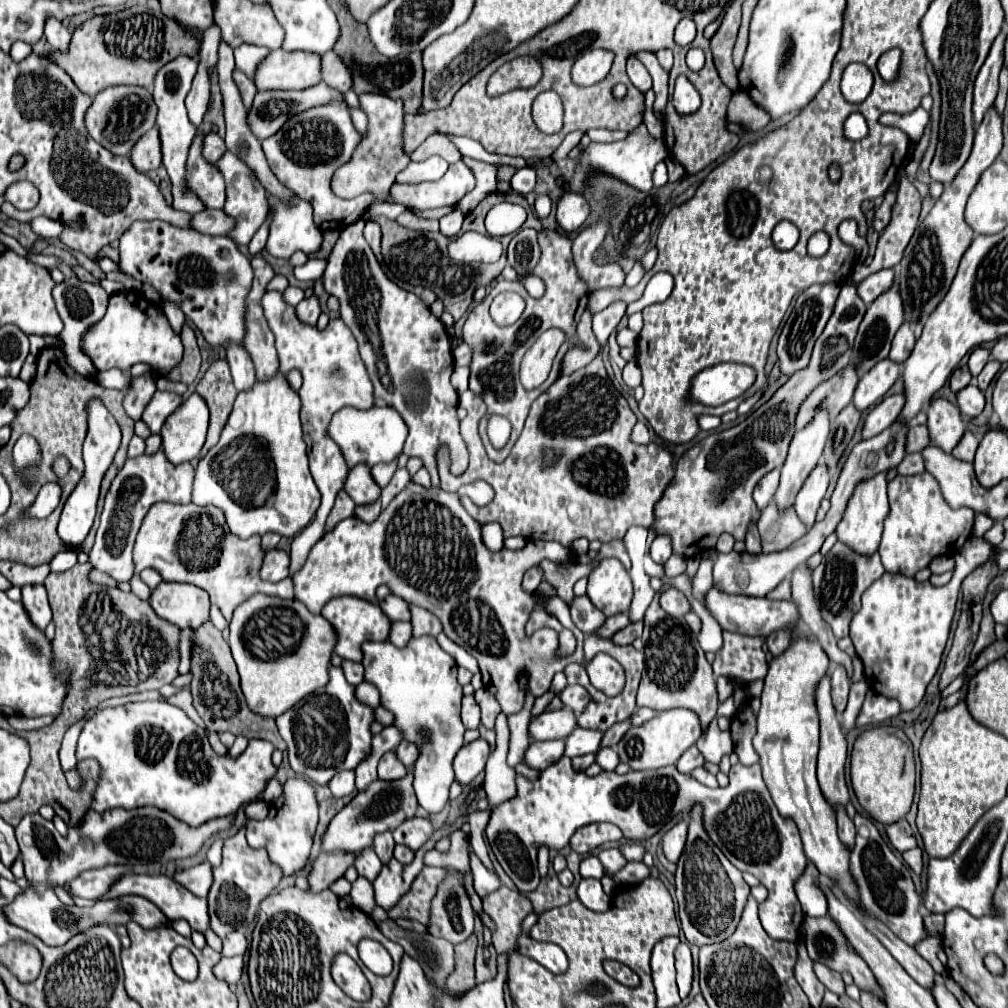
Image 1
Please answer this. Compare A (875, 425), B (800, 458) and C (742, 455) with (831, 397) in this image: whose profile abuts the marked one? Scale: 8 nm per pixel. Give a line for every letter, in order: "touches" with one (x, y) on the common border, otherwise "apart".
A: apart
B: touches (814, 417)
C: touches (796, 417)

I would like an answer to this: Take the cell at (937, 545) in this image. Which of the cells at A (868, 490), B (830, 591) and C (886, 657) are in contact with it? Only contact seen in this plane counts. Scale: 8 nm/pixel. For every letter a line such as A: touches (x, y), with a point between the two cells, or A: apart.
A: touches (886, 516)
B: touches (881, 561)
C: touches (900, 574)

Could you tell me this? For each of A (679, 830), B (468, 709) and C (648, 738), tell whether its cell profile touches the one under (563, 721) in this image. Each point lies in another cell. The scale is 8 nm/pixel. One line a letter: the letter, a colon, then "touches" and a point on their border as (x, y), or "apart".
A: apart
B: apart
C: apart

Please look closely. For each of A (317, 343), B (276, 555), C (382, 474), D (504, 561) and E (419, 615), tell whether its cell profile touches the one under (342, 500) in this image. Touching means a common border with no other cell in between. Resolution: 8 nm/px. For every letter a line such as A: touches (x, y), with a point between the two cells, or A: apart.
A: touches (331, 508)
B: apart
C: apart
D: touches (338, 522)
E: apart

